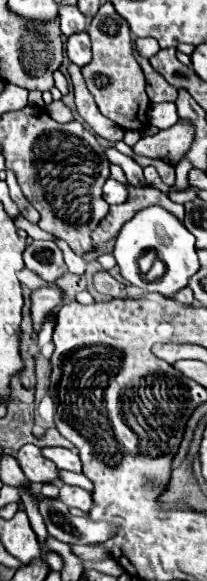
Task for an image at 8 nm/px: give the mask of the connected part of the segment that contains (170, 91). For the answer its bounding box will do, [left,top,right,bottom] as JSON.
[138,59,178,101]

